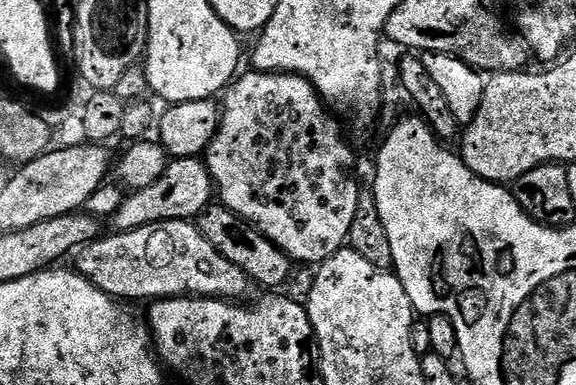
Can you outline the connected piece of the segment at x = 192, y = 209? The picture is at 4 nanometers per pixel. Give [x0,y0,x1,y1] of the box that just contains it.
[111,157,214,231]

